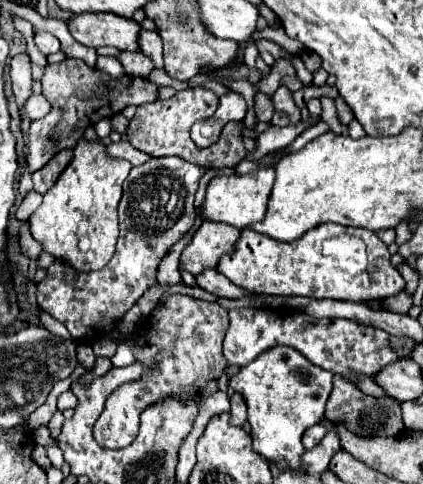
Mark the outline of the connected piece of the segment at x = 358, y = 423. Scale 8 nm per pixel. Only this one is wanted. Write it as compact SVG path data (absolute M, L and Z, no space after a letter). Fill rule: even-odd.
M334 376L334 390L326 404L326 418L332 422L344 424L352 434L360 438L378 438L378 436L398 436L406 430L402 420L402 402L392 396L374 398L364 394L356 384L346 380L344 376Z

